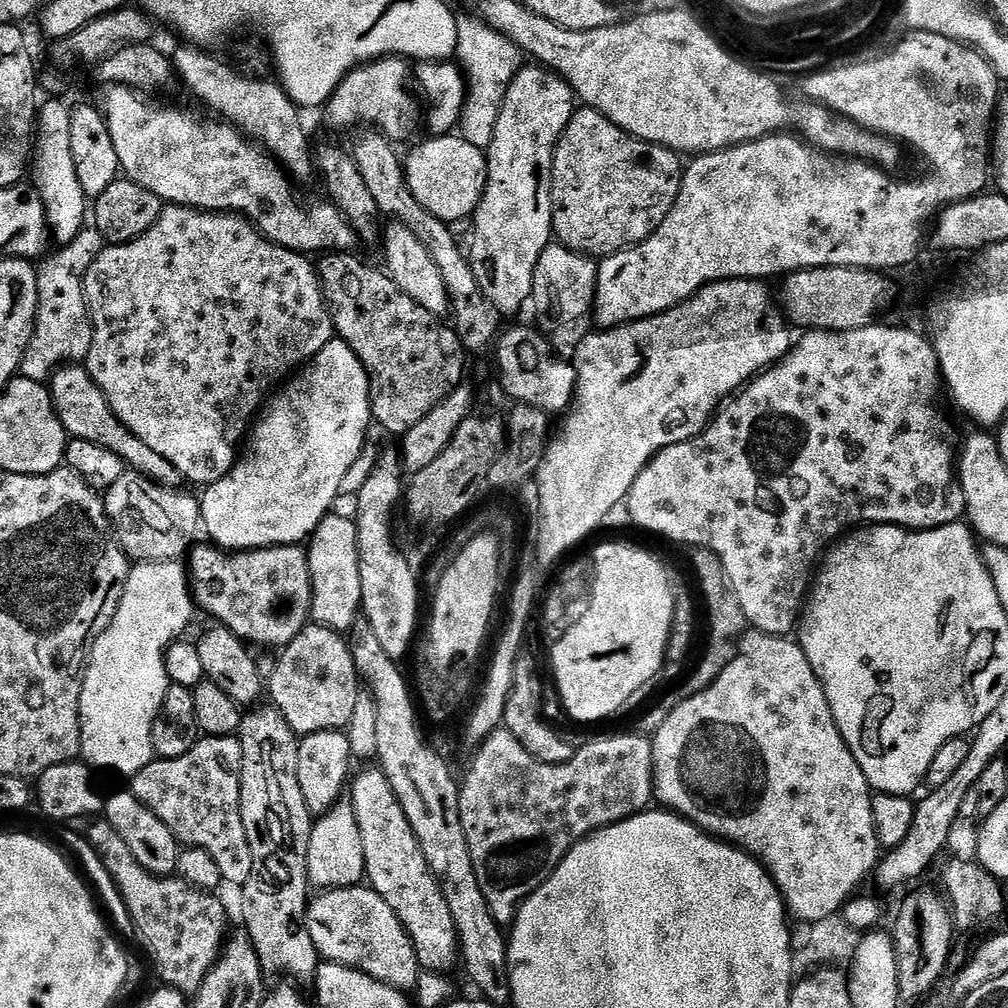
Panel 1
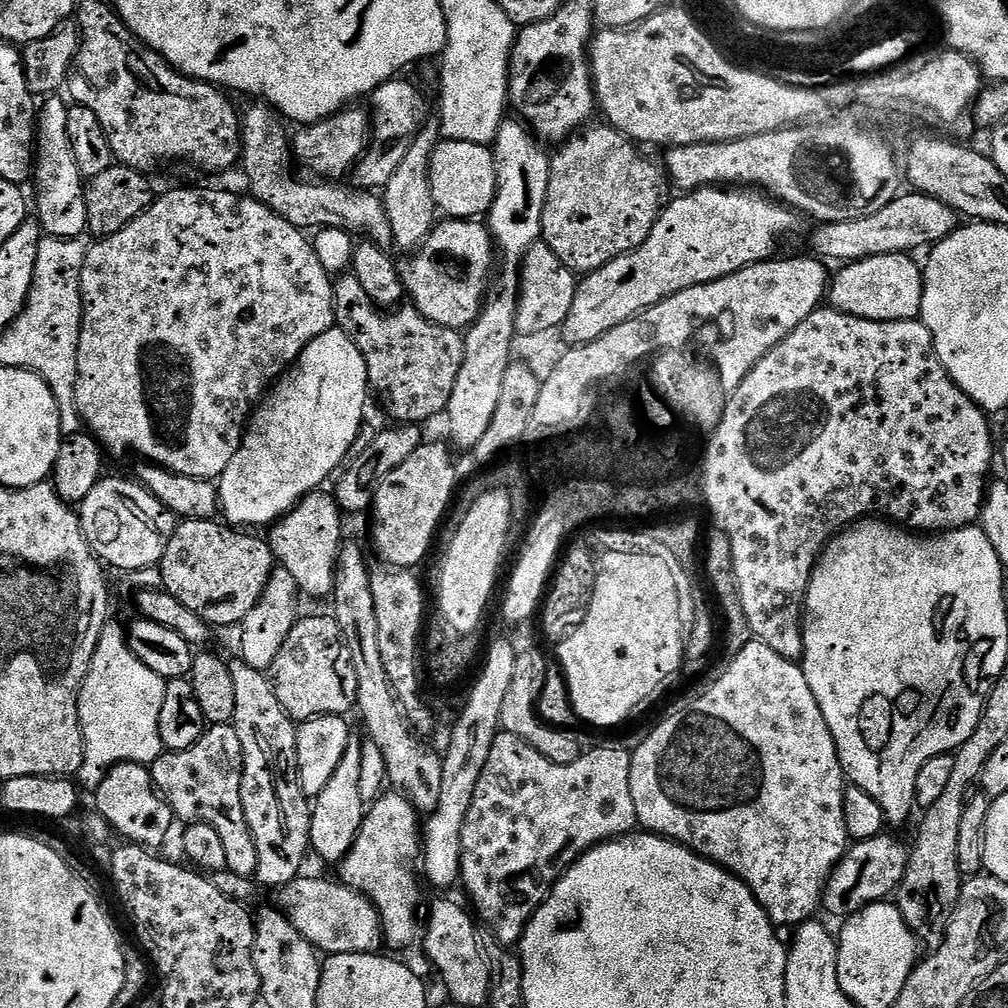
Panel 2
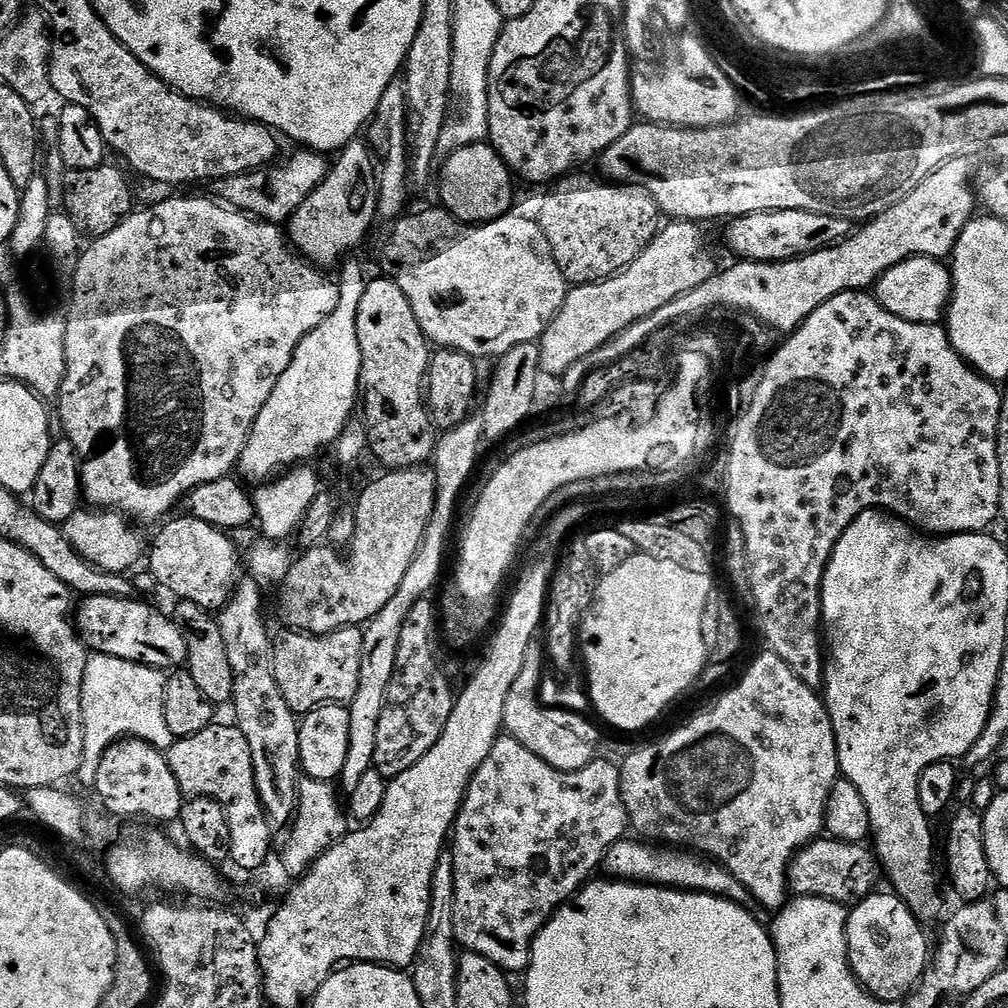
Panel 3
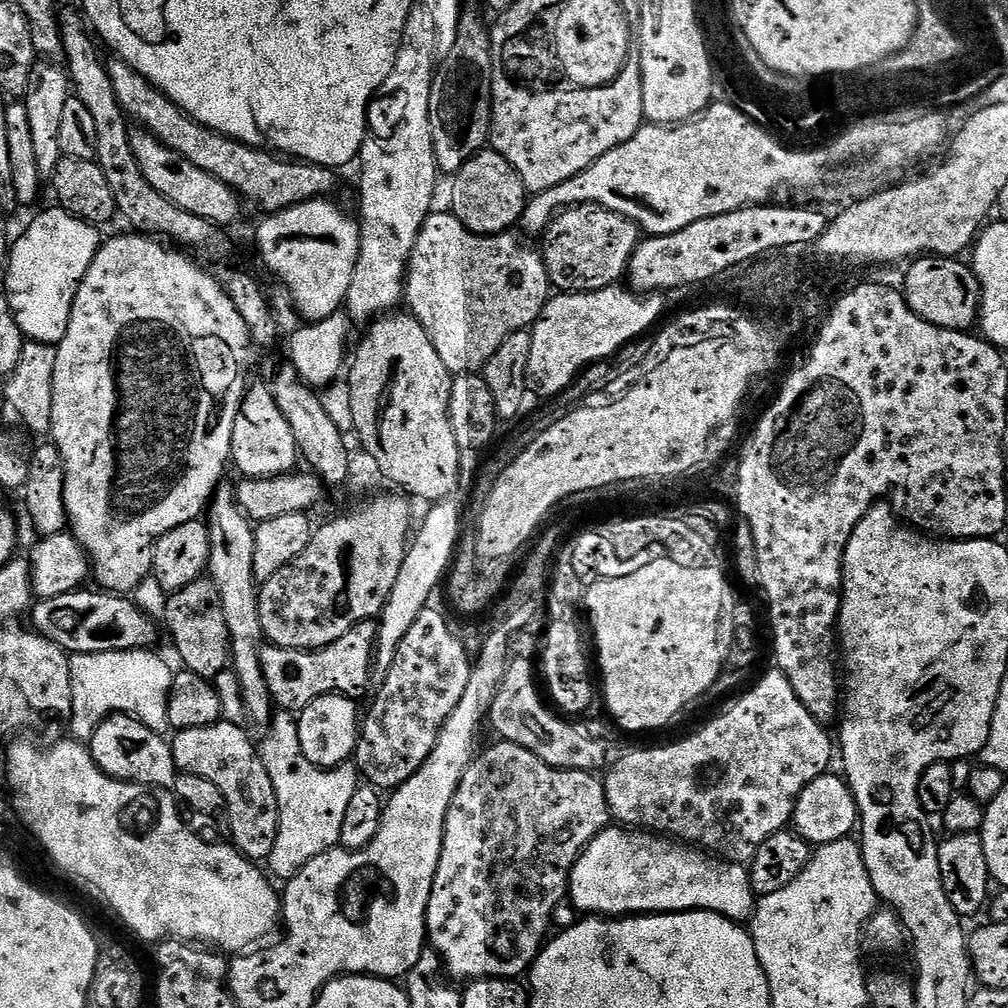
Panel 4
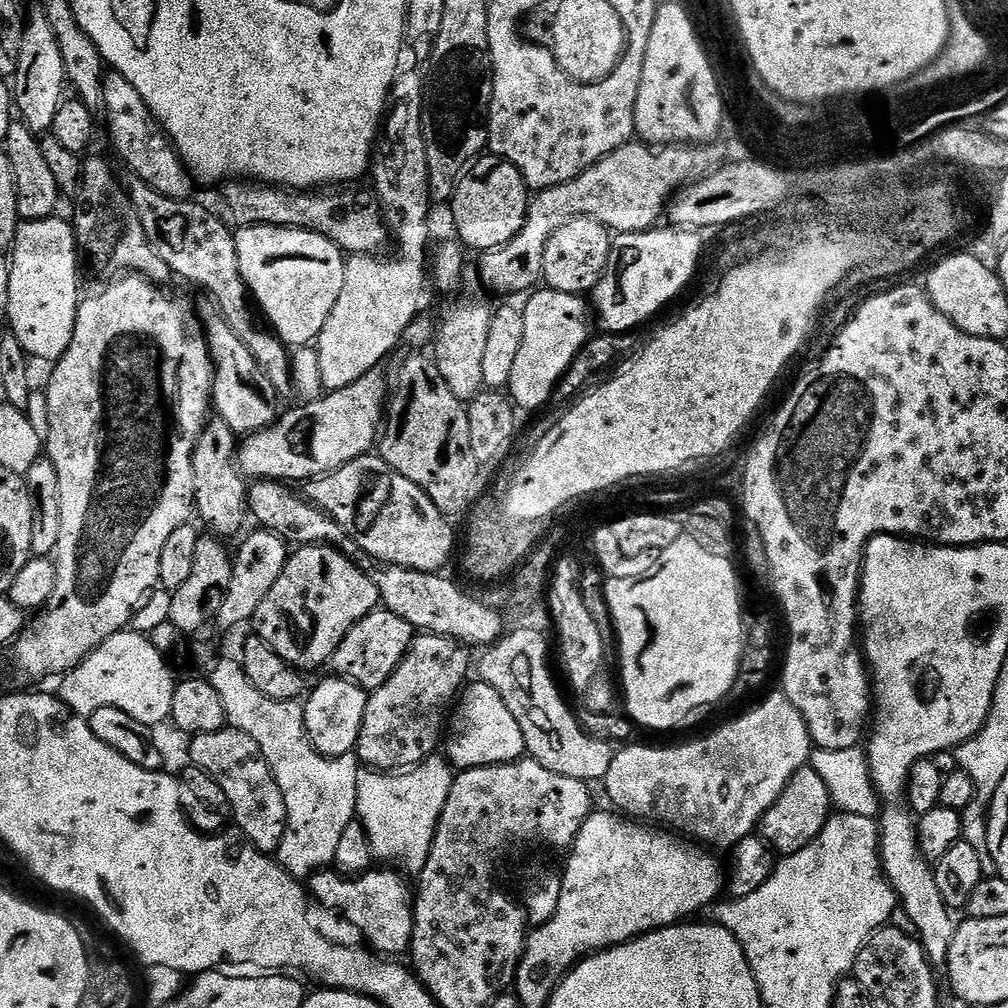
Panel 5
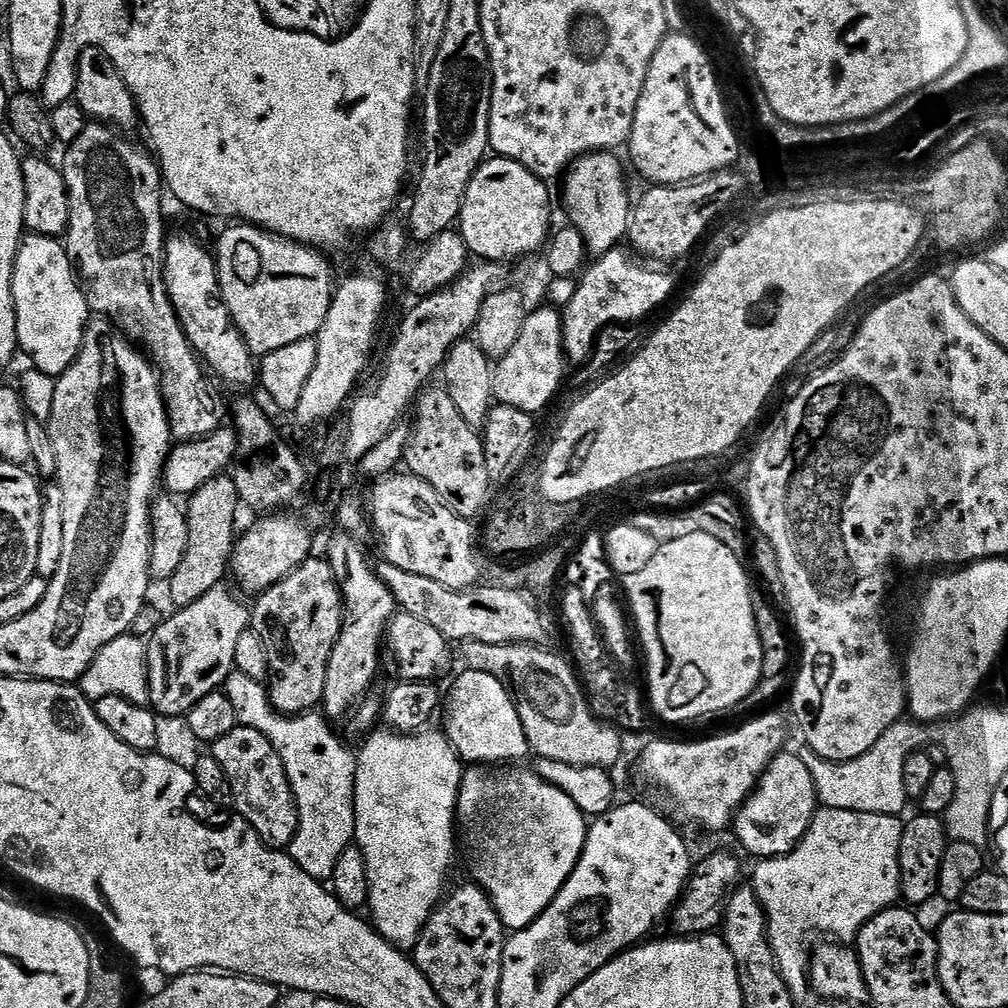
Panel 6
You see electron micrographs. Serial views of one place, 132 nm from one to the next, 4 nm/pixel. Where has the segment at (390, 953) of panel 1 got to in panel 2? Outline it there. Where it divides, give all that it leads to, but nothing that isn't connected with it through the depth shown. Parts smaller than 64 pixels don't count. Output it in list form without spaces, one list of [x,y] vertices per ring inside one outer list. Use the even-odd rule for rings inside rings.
[[[307,874],[293,879],[286,887],[277,893],[279,909],[288,921],[303,937],[306,937],[323,953],[336,955],[338,953],[377,953],[384,944],[383,923],[372,901],[365,898],[360,892],[346,887],[342,882],[330,882],[322,878],[312,878]]]

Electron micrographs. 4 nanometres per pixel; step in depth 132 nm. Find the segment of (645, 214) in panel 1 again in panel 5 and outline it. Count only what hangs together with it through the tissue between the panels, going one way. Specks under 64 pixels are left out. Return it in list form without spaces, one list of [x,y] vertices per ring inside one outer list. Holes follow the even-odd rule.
[[[576,216],[566,222],[566,226],[562,226],[562,230],[554,230],[550,242],[546,242],[542,258],[543,283],[562,294],[591,294],[608,268],[613,239],[609,229],[589,216]]]

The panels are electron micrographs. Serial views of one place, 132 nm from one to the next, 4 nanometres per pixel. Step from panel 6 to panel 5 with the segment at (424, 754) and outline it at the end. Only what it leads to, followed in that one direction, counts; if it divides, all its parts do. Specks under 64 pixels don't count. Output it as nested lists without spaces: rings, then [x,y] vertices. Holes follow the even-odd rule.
[[[429,758],[414,768],[391,774],[361,770],[356,815],[370,838],[373,857],[384,863],[381,865],[395,866],[412,874],[419,874],[426,866],[430,846],[436,837],[438,818],[446,806],[453,779],[454,768],[444,758]]]

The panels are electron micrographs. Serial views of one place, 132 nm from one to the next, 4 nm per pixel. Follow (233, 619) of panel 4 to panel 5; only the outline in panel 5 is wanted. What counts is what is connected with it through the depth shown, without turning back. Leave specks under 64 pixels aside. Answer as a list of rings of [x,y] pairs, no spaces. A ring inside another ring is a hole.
[[[219,418],[209,419],[192,455],[194,466],[194,512],[208,523],[207,531],[220,538],[229,538],[244,524],[248,512],[248,488],[238,467],[238,437]]]

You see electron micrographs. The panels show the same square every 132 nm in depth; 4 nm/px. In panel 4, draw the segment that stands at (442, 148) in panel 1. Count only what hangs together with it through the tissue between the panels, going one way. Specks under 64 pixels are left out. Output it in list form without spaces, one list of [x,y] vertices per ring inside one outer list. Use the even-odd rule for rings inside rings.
[[[481,150],[455,173],[451,213],[479,236],[494,236],[498,232],[515,229],[521,223],[525,203],[526,189],[522,178],[518,178],[514,166],[510,166],[502,154]]]

